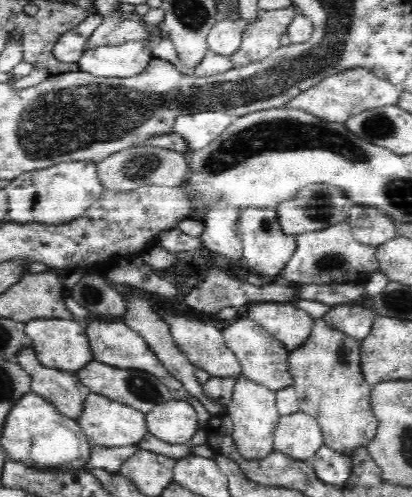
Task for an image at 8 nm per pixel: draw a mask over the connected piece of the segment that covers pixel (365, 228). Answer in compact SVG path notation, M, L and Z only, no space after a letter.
M355 205L349 215L350 231L354 239L367 246L378 246L393 239L396 235L396 224L389 216L383 217L379 209L367 209Z

